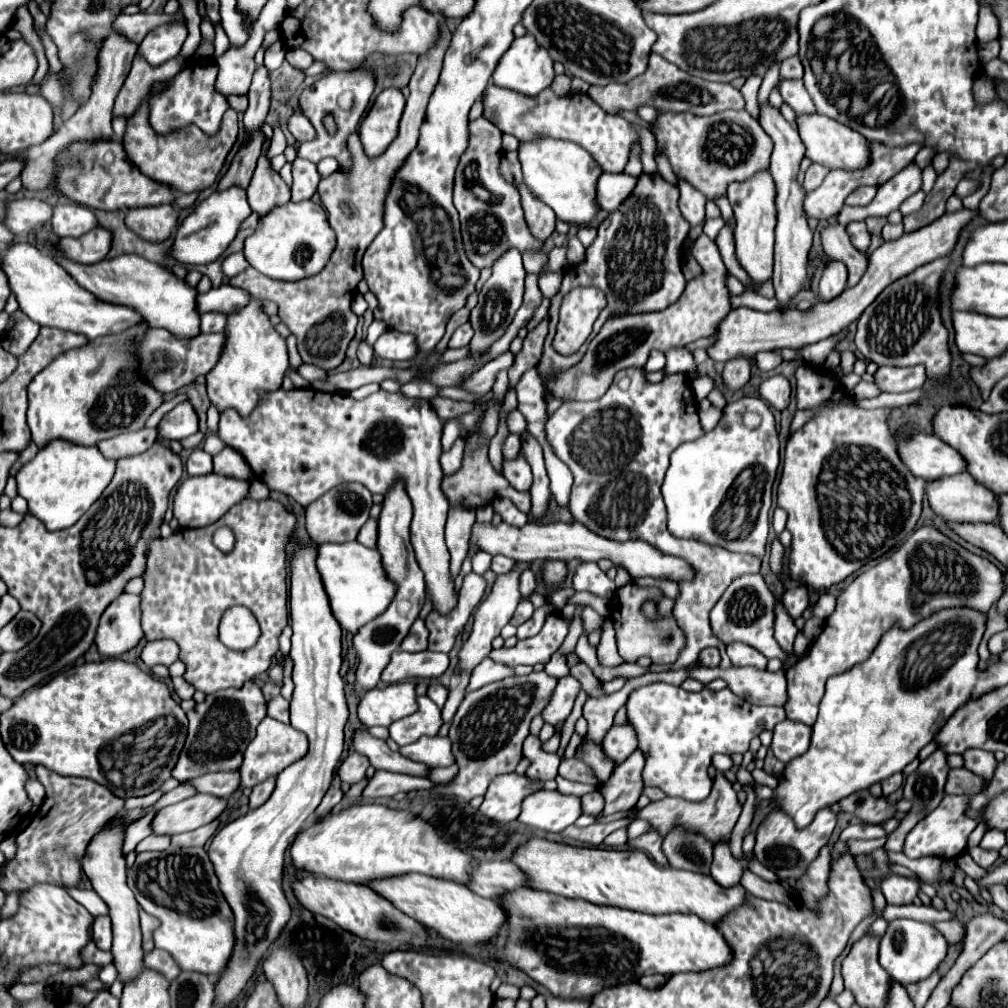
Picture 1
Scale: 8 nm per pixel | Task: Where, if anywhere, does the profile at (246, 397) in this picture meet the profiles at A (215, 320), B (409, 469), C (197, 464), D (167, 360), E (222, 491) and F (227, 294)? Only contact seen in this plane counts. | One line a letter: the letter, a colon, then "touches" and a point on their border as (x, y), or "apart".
A: touches (226, 323)
B: touches (254, 408)
C: apart
D: touches (220, 354)
E: apart
F: touches (241, 309)

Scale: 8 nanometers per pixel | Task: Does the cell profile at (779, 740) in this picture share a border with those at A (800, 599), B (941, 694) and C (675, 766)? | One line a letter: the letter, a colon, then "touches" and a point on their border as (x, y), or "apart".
A: apart
B: touches (806, 750)
C: touches (777, 723)

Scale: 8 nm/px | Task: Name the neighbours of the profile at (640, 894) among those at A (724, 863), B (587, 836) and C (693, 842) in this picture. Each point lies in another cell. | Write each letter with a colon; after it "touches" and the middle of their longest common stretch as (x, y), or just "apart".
A: touches (720, 884)
B: touches (585, 844)
C: touches (689, 870)

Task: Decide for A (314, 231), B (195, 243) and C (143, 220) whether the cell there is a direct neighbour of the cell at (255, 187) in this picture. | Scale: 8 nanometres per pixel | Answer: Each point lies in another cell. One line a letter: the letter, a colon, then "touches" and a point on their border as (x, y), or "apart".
A: touches (273, 208)
B: touches (247, 200)
C: apart

